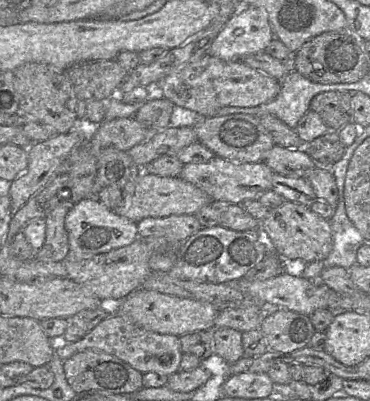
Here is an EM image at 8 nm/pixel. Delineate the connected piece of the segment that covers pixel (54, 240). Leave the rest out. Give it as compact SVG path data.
M59 205L46 217L45 243L34 258L44 262L62 262L67 258L70 249L65 217L69 210L69 207Z

